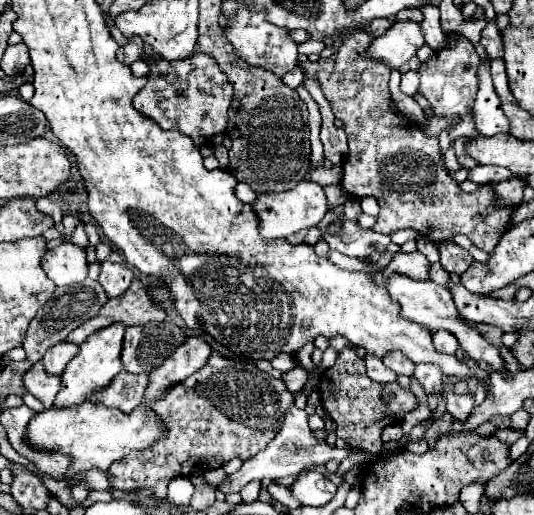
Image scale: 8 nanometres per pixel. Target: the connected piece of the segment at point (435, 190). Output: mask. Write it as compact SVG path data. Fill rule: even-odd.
M357 28L343 36L339 52L331 58L299 62L299 66L305 68L305 76L313 76L321 82L325 98L335 118L343 122L343 130L349 138L349 154L343 162L343 190L355 198L369 194L379 200L381 212L373 226L379 234L413 228L433 242L445 242L455 234L465 234L475 246L491 252L501 234L509 228L513 208L493 208L495 200L489 186L481 186L475 194L465 194L459 188L459 182L449 176L443 164L439 138L427 136L419 126L411 126L397 110L387 88L389 68L367 56L371 40L367 30ZM393 116L399 118L399 124L393 124Z

